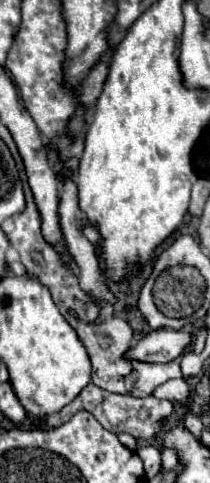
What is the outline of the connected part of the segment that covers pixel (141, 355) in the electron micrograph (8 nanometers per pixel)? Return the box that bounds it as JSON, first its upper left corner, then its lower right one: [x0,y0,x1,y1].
[133,329,193,363]

